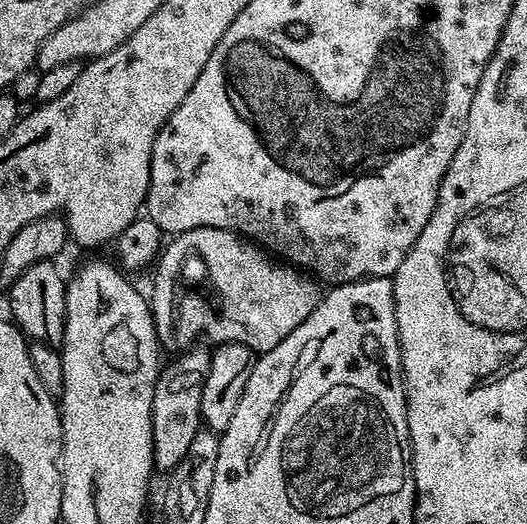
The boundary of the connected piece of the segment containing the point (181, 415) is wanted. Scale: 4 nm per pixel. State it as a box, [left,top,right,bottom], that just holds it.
[151,347,212,471]

